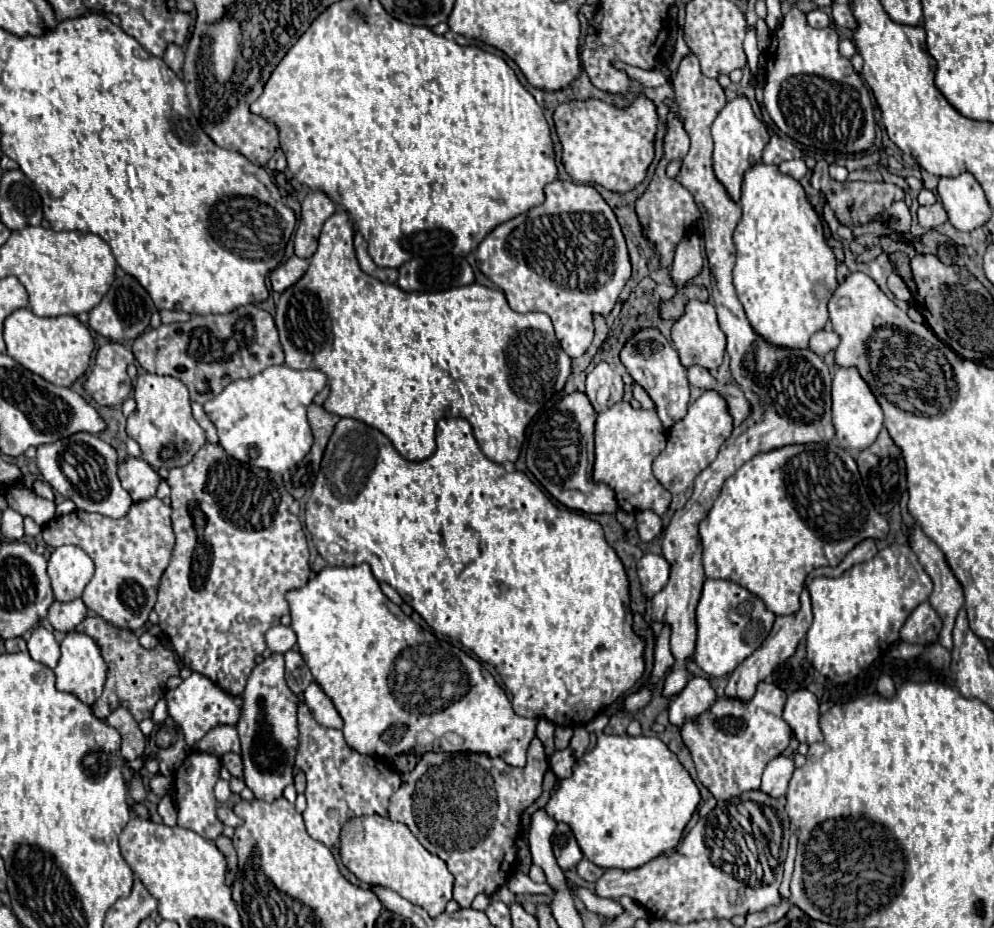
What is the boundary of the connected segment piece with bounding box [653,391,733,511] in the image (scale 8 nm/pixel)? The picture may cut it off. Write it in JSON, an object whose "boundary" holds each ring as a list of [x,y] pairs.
{"boundary":[[[705,391],[695,403],[691,403],[687,415],[679,423],[673,423],[673,427],[667,431],[667,447],[653,461],[653,475],[667,491],[671,491],[673,511],[681,509],[687,503],[693,493],[693,479],[717,457],[719,447],[725,443],[731,431],[733,419],[725,409],[725,401],[719,393],[713,391]]]}

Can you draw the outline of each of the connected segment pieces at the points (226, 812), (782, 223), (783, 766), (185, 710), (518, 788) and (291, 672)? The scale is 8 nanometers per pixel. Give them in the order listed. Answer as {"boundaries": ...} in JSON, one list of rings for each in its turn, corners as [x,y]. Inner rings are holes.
{"boundaries":[[[[219,807],[219,809],[217,809],[217,819],[219,819],[223,825],[231,825],[231,827],[241,825],[241,819],[233,813],[231,807]]],[[[763,161],[745,171],[739,205],[743,217],[733,233],[737,247],[733,285],[747,319],[773,345],[805,349],[809,337],[825,327],[827,303],[837,289],[835,255],[825,241],[823,223],[801,183]]],[[[783,755],[775,757],[775,759],[767,765],[767,769],[765,769],[763,781],[761,781],[761,787],[759,787],[759,789],[761,789],[763,793],[775,797],[775,799],[777,799],[777,797],[783,797],[785,791],[787,791],[787,785],[789,785],[789,777],[793,775],[793,769],[795,769],[793,759],[783,757]]],[[[191,673],[179,687],[169,689],[165,693],[165,703],[169,717],[173,717],[173,721],[181,727],[185,743],[189,747],[199,743],[201,737],[217,725],[235,725],[241,713],[241,699],[227,695],[223,689],[219,689],[213,681],[209,681],[201,673]]],[[[537,737],[527,749],[527,765],[521,769],[509,767],[503,759],[483,753],[425,753],[413,771],[401,775],[403,783],[389,801],[389,817],[405,823],[429,853],[447,863],[449,871],[455,875],[453,899],[459,903],[459,907],[471,907],[479,893],[493,897],[505,883],[507,875],[513,873],[519,851],[519,819],[521,813],[541,795],[541,783],[547,769],[547,755]],[[505,861],[509,861],[509,873],[503,871]]],[[[299,651],[285,653],[285,679],[295,695],[301,695],[313,683],[313,675],[305,665],[303,657],[299,655]]]]}

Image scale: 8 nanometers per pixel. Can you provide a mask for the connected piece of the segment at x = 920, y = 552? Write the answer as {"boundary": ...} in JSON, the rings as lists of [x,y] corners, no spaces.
{"boundary":[[[917,525],[913,527],[911,549],[913,549],[913,553],[917,555],[919,563],[923,565],[925,573],[927,573],[927,575],[931,577],[931,581],[933,581],[933,593],[929,595],[929,603],[931,603],[931,607],[937,611],[937,615],[943,619],[943,629],[941,629],[941,633],[939,633],[939,643],[941,643],[945,649],[951,651],[951,649],[953,649],[951,633],[953,633],[955,617],[957,617],[959,609],[963,607],[963,589],[961,589],[959,581],[953,577],[953,573],[951,573],[951,569],[949,569],[949,565],[947,565],[947,561],[945,561],[945,557],[943,557],[943,553],[941,553],[941,549],[939,549],[929,537],[925,537],[925,533],[921,531],[921,527],[917,527]]]}

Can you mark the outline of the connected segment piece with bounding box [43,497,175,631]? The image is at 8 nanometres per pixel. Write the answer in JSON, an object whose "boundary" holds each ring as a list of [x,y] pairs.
{"boundary":[[[151,497],[133,503],[129,513],[121,519],[111,519],[99,513],[73,511],[51,519],[43,525],[43,541],[47,545],[77,545],[95,563],[95,575],[83,591],[83,603],[107,623],[139,631],[157,601],[157,587],[163,571],[169,565],[175,535],[171,529],[171,507],[161,499]]]}

